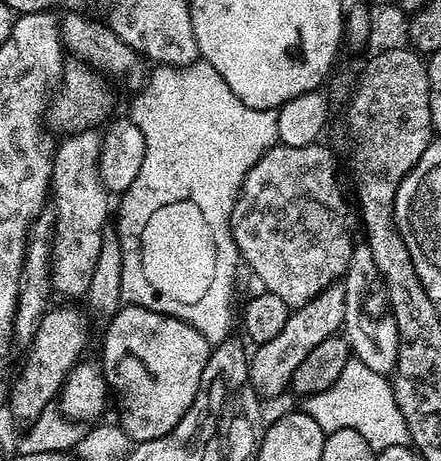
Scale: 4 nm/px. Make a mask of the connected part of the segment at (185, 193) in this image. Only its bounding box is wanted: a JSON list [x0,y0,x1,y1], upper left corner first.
[115,60,279,344]

